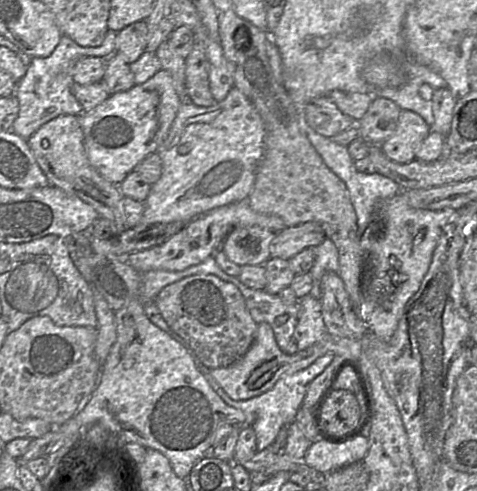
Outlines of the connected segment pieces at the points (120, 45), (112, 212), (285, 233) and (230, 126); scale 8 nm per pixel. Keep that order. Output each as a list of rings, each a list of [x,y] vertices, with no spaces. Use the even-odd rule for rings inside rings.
[[[145,21],[135,22],[121,31],[117,32],[116,35],[116,52],[120,53],[127,64],[131,64],[137,61],[143,53],[146,51],[146,44],[148,38],[148,28]]]
[[[61,115],[48,121],[27,139],[27,144],[50,185],[77,196],[92,206],[99,217],[111,223],[115,235],[127,230],[122,206],[124,196],[118,185],[105,180],[90,164],[84,147],[79,115]]]
[[[305,222],[286,227],[276,233],[271,241],[270,256],[289,260],[306,248],[318,246],[325,239],[324,229],[319,222]]]
[[[236,87],[231,88],[224,100],[209,107],[197,106],[189,100],[183,101],[165,140],[156,151],[162,162],[162,173],[159,180],[151,185],[138,226],[189,222],[215,207],[248,199],[264,153],[264,136],[265,126],[261,116]]]

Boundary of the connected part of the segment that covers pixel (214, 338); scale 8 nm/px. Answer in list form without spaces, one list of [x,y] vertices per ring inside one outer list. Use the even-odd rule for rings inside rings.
[[[196,274],[165,286],[155,297],[154,304],[168,326],[189,344],[200,362],[209,369],[233,364],[248,351],[256,337],[258,323],[250,315],[240,290],[213,274]]]

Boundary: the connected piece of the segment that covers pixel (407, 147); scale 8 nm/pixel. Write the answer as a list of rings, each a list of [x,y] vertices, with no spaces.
[[[401,110],[394,133],[380,145],[385,156],[405,164],[416,159],[416,152],[430,133],[430,127],[417,113]]]

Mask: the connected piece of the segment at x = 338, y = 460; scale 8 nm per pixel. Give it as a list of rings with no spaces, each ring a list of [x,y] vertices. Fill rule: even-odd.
[[[362,434],[342,443],[317,439],[307,450],[304,461],[309,467],[327,474],[349,464],[363,461],[368,450],[368,438]]]

